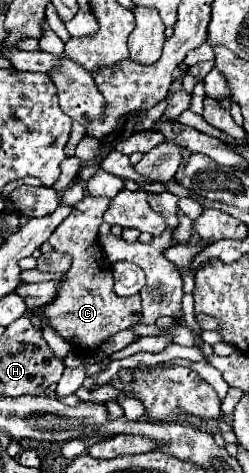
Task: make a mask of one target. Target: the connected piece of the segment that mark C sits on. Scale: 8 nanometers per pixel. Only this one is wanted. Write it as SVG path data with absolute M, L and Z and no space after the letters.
M84 196L78 204L74 204L70 216L52 232L50 240L42 244L42 252L56 250L70 254L72 268L66 272L62 280L58 300L44 308L44 314L50 326L72 346L100 346L110 334L126 330L142 320L140 296L122 298L114 292L114 280L110 272L110 262L104 256L102 246L98 244L98 226L102 224L102 216L110 204L110 198L94 198Z

